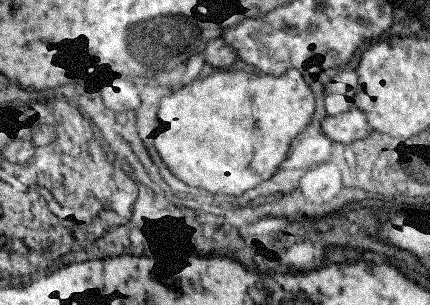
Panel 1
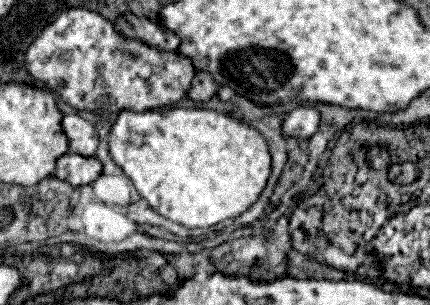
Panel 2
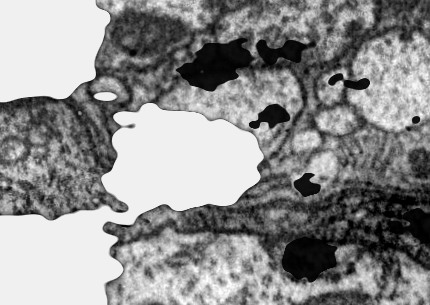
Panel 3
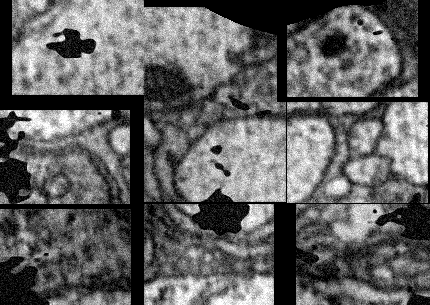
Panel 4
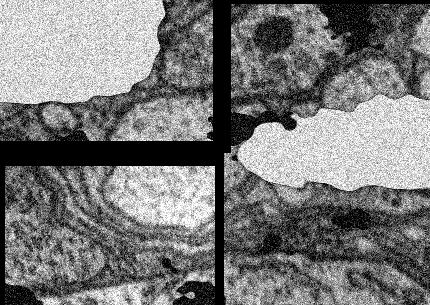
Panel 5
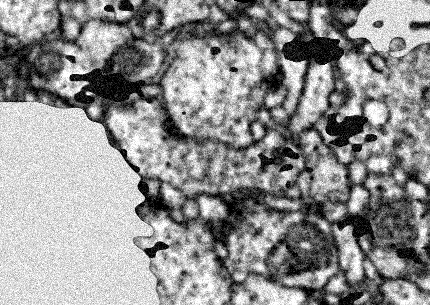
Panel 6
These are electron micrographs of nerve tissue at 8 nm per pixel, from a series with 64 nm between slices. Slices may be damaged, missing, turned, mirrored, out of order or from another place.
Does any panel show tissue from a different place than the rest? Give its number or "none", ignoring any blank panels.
6

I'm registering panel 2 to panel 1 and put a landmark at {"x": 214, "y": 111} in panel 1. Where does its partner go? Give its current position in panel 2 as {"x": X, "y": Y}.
{"x": 203, "y": 146}

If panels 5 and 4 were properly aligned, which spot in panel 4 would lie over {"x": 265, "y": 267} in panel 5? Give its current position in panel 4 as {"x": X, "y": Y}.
{"x": 328, "y": 286}

